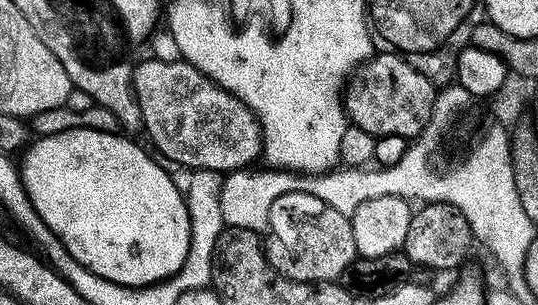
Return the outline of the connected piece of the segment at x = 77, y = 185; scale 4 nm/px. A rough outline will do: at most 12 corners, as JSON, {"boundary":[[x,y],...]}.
{"boundary":[[123,133],[37,137],[20,178],[90,273],[154,286],[185,195]]}

